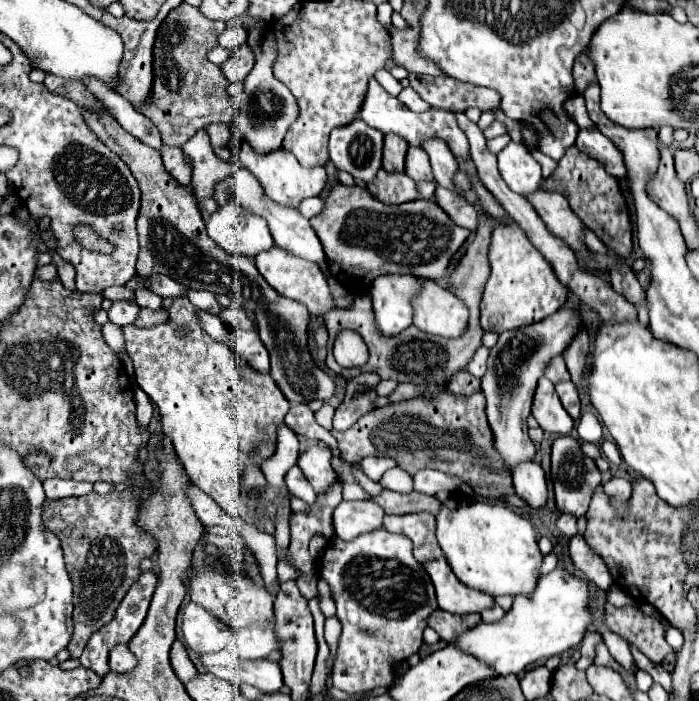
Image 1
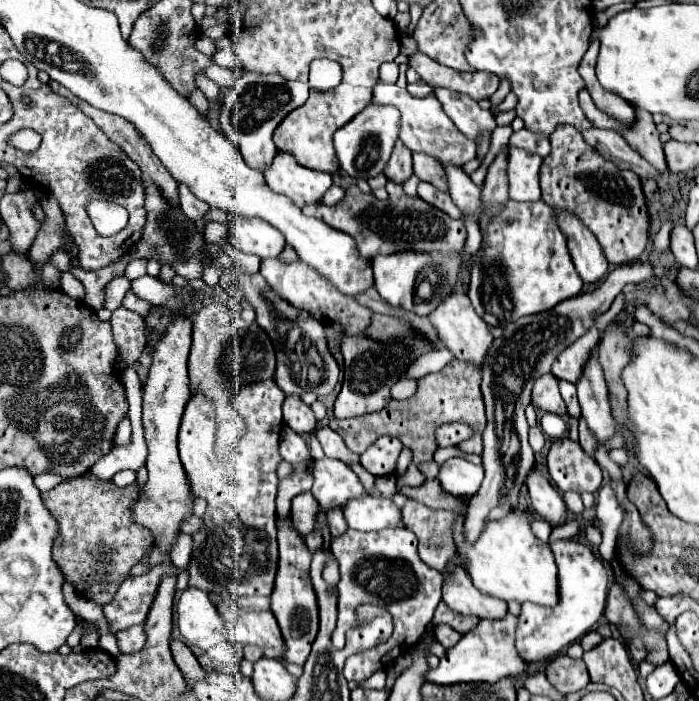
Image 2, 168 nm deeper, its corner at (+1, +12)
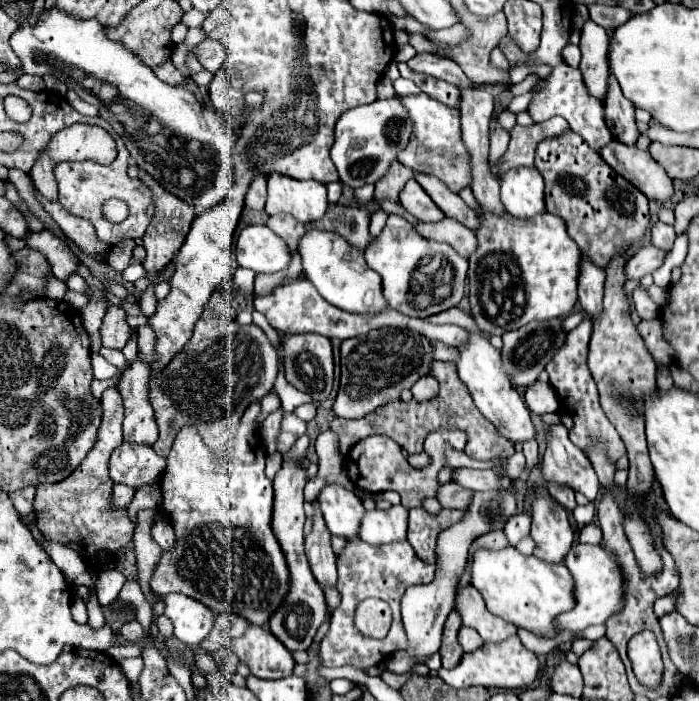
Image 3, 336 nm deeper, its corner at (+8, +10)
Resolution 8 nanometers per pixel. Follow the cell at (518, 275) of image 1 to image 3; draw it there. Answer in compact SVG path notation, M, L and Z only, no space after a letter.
M477 206L477 248L469 258L469 306L475 324L487 334L503 336L531 320L569 316L577 302L579 246L569 238L561 218L543 212L521 220Z

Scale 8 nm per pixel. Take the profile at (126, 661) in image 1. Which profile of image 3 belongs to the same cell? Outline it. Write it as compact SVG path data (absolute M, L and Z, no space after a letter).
M131 620L131 622L125 622L125 624L123 624L121 636L123 636L129 644L139 644L139 642L143 642L143 638L145 638L145 630L143 630L143 626L141 626L137 620Z

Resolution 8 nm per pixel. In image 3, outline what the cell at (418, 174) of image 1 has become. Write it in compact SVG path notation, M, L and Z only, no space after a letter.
M415 172L415 180L423 186L423 190L431 196L431 200L445 212L445 216L449 218L457 218L457 222L469 226L471 230L477 228L477 216L475 210L471 210L459 194L455 194L453 190L449 190L445 186L445 182L441 182L439 178Z

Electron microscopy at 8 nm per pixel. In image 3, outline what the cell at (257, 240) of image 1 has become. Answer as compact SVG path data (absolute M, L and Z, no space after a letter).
M253 224L237 236L237 262L253 272L277 272L289 264L289 248L265 224Z

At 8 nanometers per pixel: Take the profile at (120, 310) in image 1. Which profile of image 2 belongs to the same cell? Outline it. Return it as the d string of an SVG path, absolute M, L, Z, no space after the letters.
M118 308L112 312L110 322L112 322L112 330L114 330L117 351L128 362L128 366L134 365L146 350L144 348L144 344L146 344L144 318L126 308Z

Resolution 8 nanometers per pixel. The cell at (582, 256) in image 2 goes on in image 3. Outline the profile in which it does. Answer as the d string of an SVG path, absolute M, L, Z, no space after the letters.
M587 254L581 256L579 262L579 304L583 310L593 316L597 310L601 310L603 300L603 284L605 284L605 270L595 266Z

